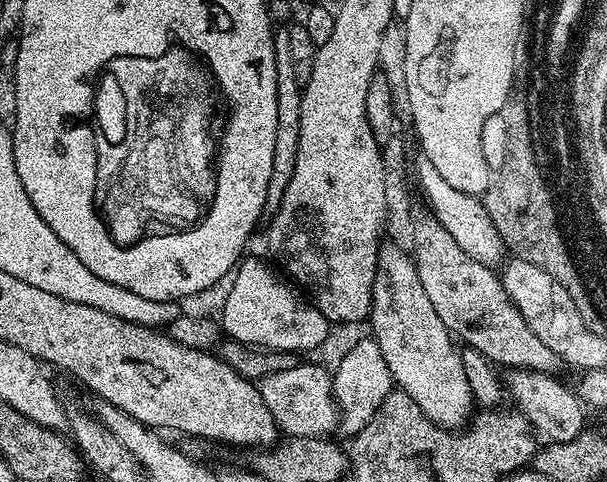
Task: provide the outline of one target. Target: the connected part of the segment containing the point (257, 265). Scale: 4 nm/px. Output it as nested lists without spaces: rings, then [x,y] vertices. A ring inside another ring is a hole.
[[[245,260],[237,265],[229,281],[231,284],[226,292],[226,301],[222,304],[220,323],[223,333],[229,339],[239,340],[241,344],[271,348],[277,352],[297,354],[320,347],[332,331],[325,314],[309,299],[301,300],[289,288],[291,285],[285,279],[282,281],[264,261]]]

